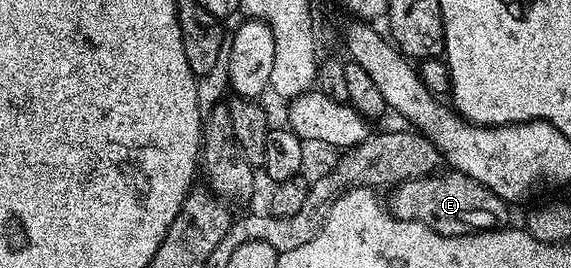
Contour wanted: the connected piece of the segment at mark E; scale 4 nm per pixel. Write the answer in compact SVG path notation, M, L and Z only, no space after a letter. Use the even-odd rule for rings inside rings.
M450 170L447 173L447 176L413 176L397 185L393 189L394 197L388 200L388 208L393 212L394 219L417 220L423 228L431 228L445 236L489 233L511 223L511 205L503 197L492 194L488 186L476 182L476 178L468 178L465 172Z

